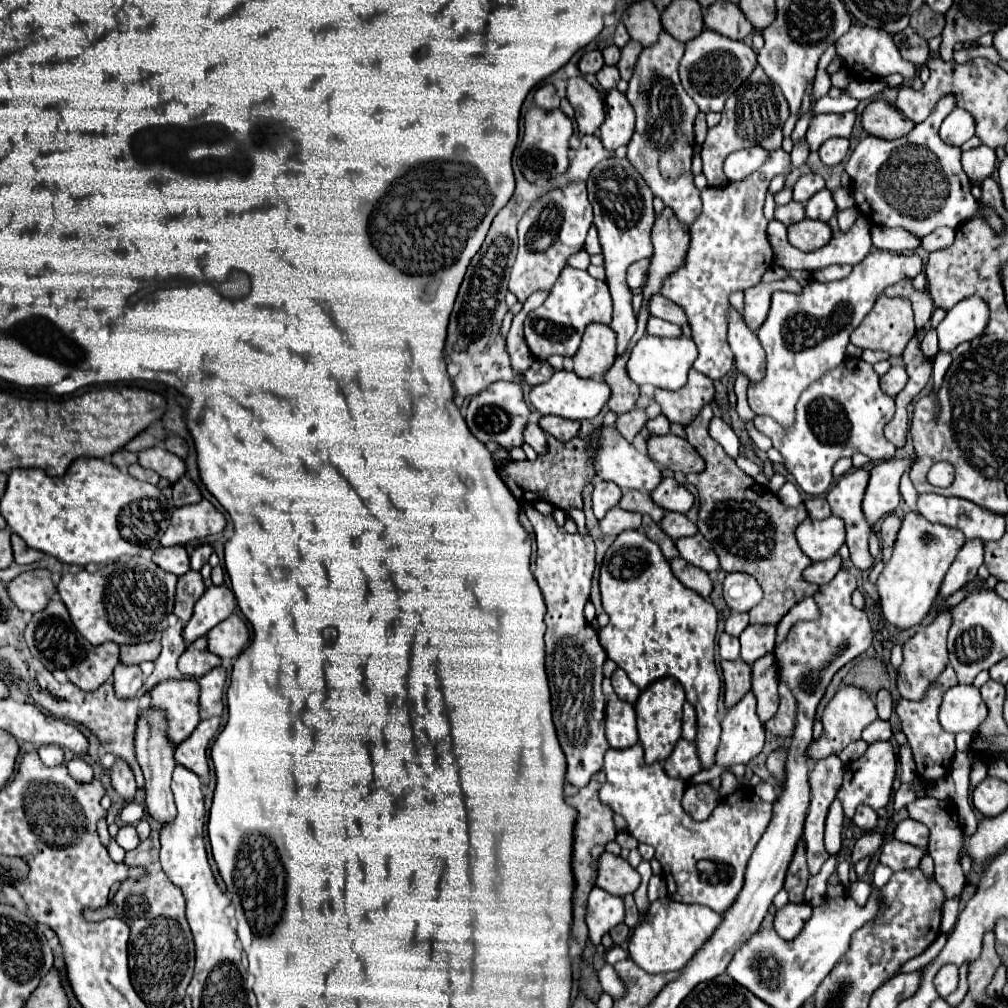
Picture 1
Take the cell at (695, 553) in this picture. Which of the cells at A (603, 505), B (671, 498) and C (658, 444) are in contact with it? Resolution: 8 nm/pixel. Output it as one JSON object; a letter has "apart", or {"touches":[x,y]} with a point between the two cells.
{"A":"apart","B":"apart","C":"apart"}

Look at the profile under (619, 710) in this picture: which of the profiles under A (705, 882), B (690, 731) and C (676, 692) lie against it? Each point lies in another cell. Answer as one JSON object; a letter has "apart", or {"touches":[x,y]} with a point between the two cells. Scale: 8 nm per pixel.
{"A":{"touches":[624,748]},"B":"apart","C":{"touches":[636,722]}}

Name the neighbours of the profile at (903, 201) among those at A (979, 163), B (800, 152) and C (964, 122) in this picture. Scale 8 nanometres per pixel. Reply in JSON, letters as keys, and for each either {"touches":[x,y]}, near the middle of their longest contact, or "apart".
{"A":{"touches":[964,169]},"B":"apart","C":{"touches":[940,135]}}

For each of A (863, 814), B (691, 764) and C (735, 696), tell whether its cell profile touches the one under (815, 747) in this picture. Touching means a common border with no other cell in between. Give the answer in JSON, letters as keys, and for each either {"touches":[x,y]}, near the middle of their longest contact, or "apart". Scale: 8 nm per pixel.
{"A":"apart","B":"apart","C":"apart"}

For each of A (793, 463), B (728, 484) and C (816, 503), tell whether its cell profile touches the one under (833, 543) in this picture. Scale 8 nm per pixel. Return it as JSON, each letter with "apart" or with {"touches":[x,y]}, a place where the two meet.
{"A":"apart","B":{"touches":[798,543]},"C":{"touches":[820,519]}}

